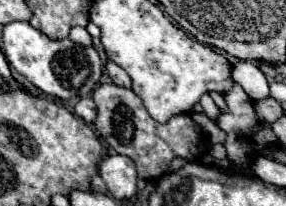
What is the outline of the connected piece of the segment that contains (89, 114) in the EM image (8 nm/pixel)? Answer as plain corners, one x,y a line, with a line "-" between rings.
85,97
85,99
79,99
79,103
75,105
75,115
81,117
83,121
91,123
95,119
95,103
91,97

